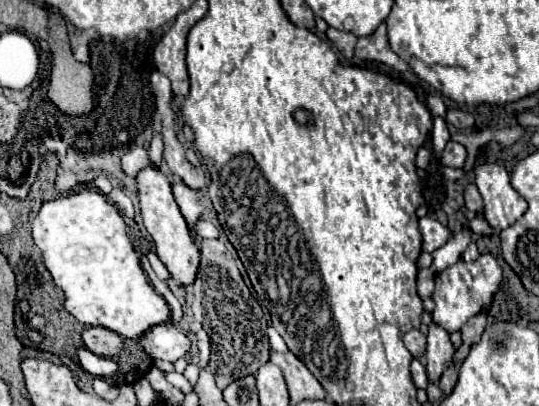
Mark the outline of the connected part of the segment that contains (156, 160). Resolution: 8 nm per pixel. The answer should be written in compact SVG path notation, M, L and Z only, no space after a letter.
M154 132L150 148L148 149L148 155L150 157L150 161L157 167L161 166L162 162L162 154L163 154L163 140L162 135L160 133Z

